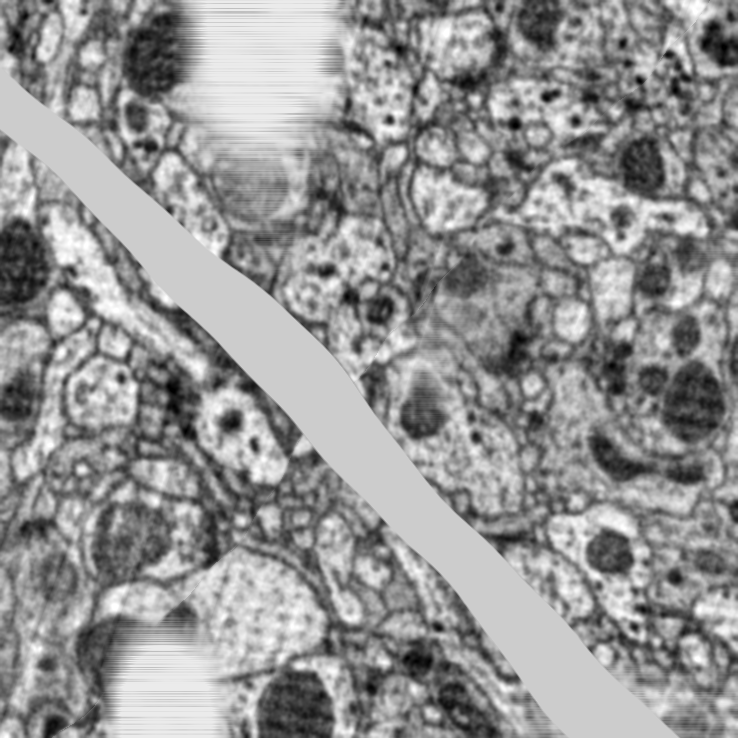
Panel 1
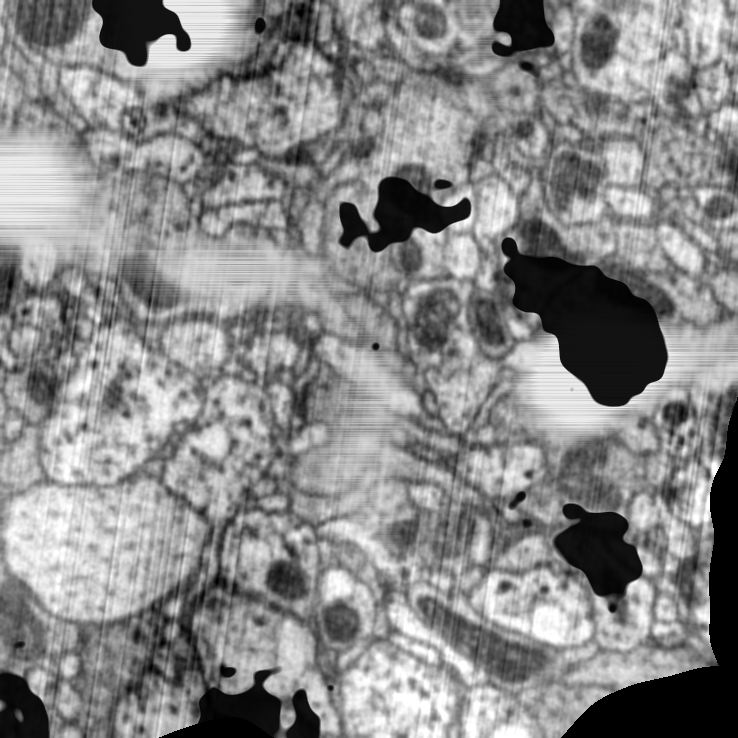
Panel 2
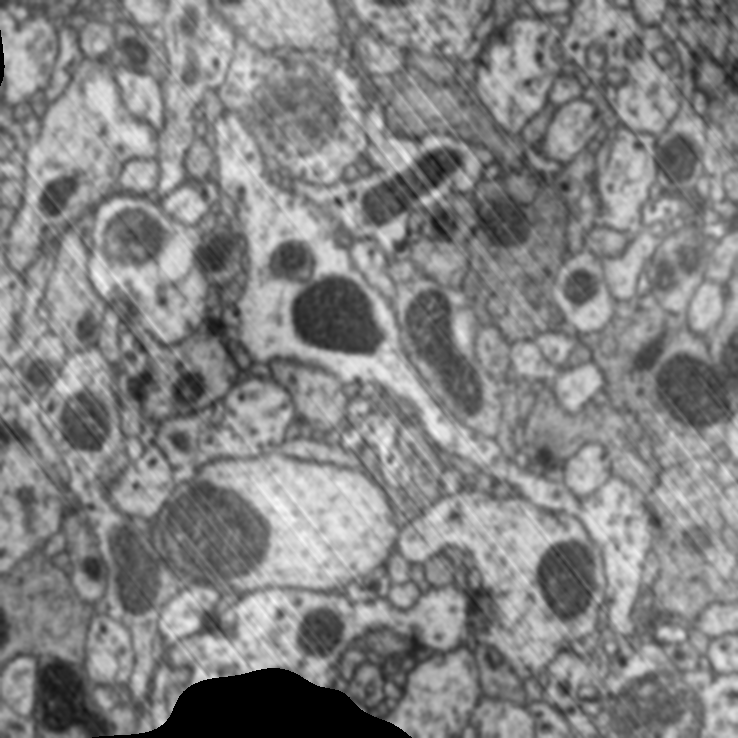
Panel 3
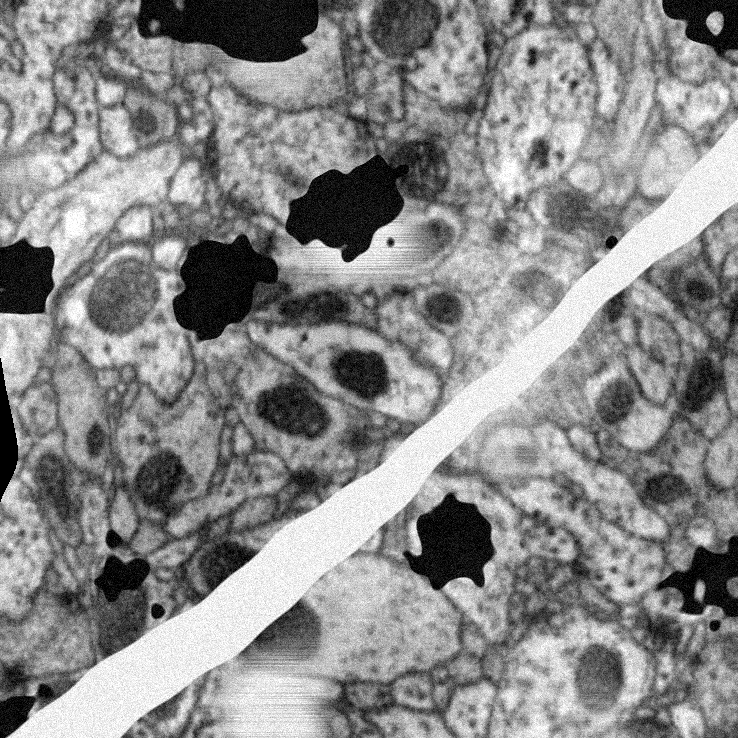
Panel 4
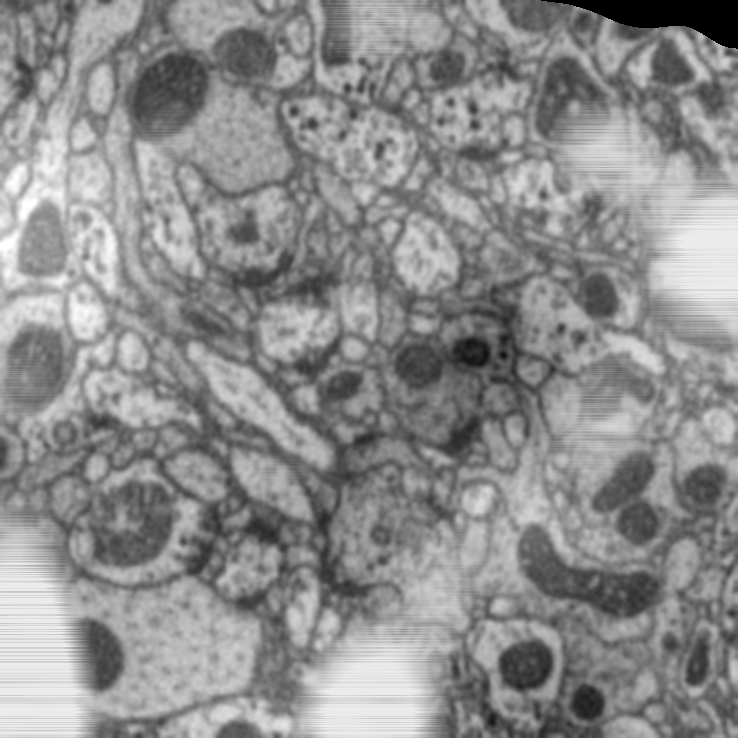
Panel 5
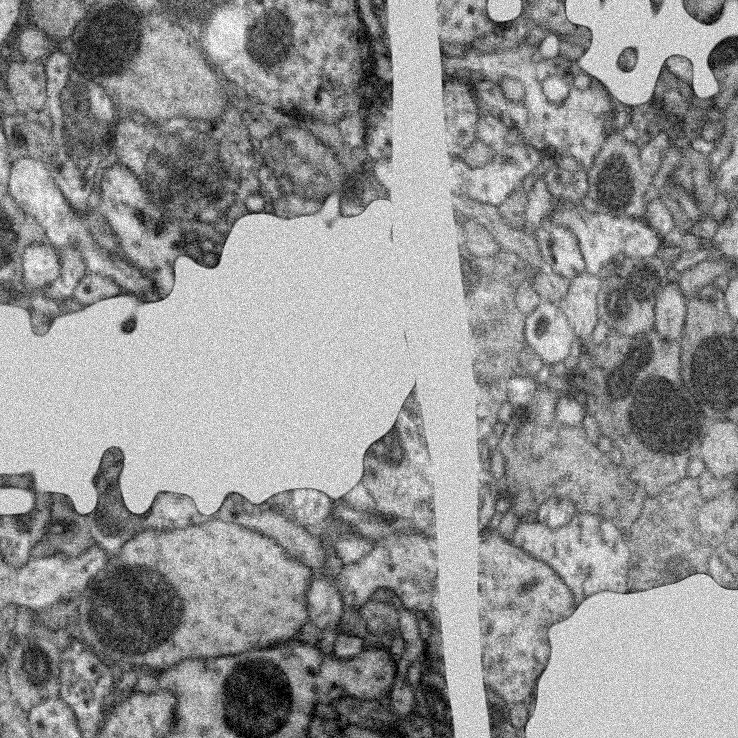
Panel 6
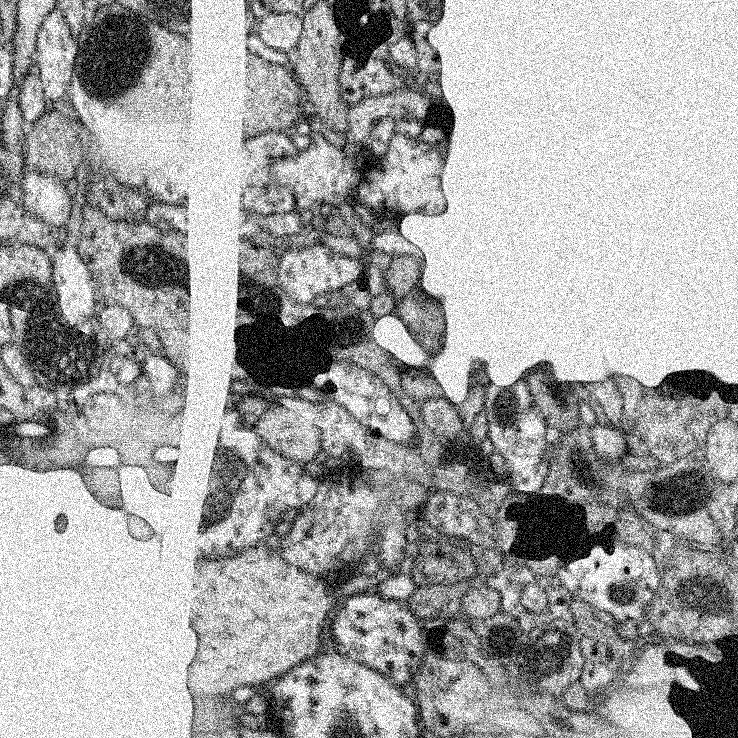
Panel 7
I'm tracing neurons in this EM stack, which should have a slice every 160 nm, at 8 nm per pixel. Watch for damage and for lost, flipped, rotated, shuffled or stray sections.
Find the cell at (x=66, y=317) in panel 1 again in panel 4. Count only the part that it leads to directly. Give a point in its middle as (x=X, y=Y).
(x=137, y=224)

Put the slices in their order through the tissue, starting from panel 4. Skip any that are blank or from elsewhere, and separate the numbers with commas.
4, 3, 6, 1, 5, 7, 2

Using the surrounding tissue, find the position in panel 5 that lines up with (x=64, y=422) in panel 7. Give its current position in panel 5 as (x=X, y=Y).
(x=26, y=436)

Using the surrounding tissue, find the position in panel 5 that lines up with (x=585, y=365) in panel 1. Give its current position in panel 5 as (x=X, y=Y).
(x=528, y=476)

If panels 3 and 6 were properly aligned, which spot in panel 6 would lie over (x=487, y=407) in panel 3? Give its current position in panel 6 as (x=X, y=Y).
(x=410, y=458)

